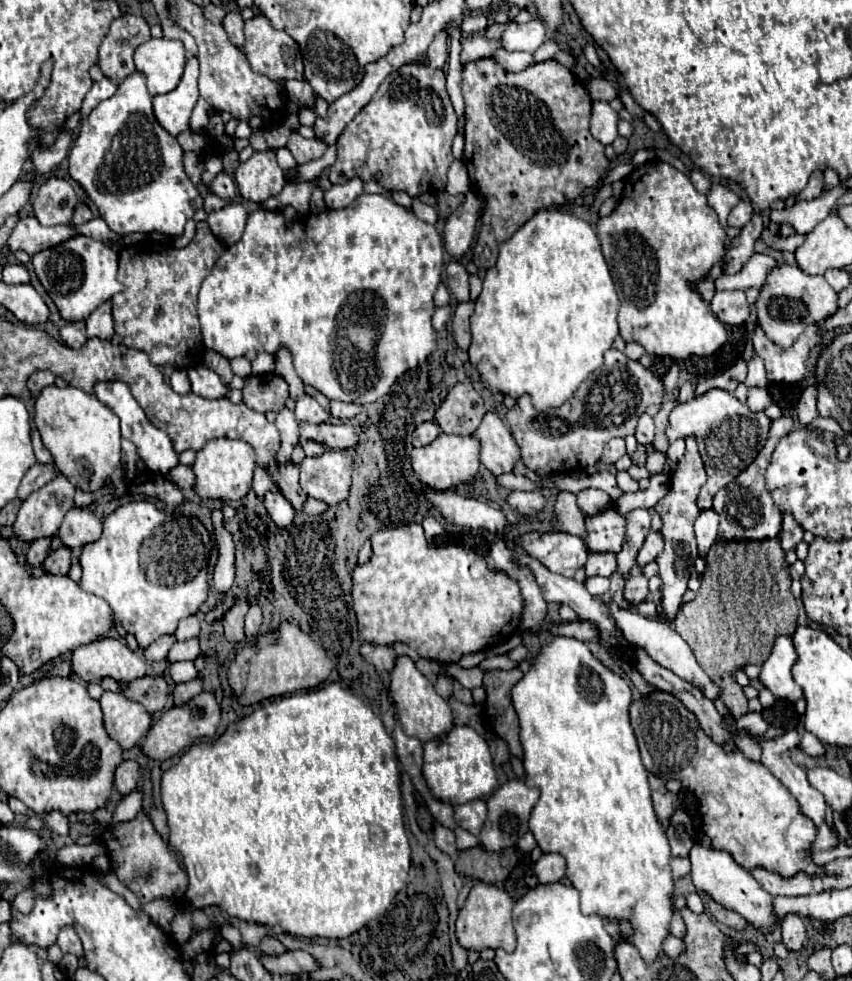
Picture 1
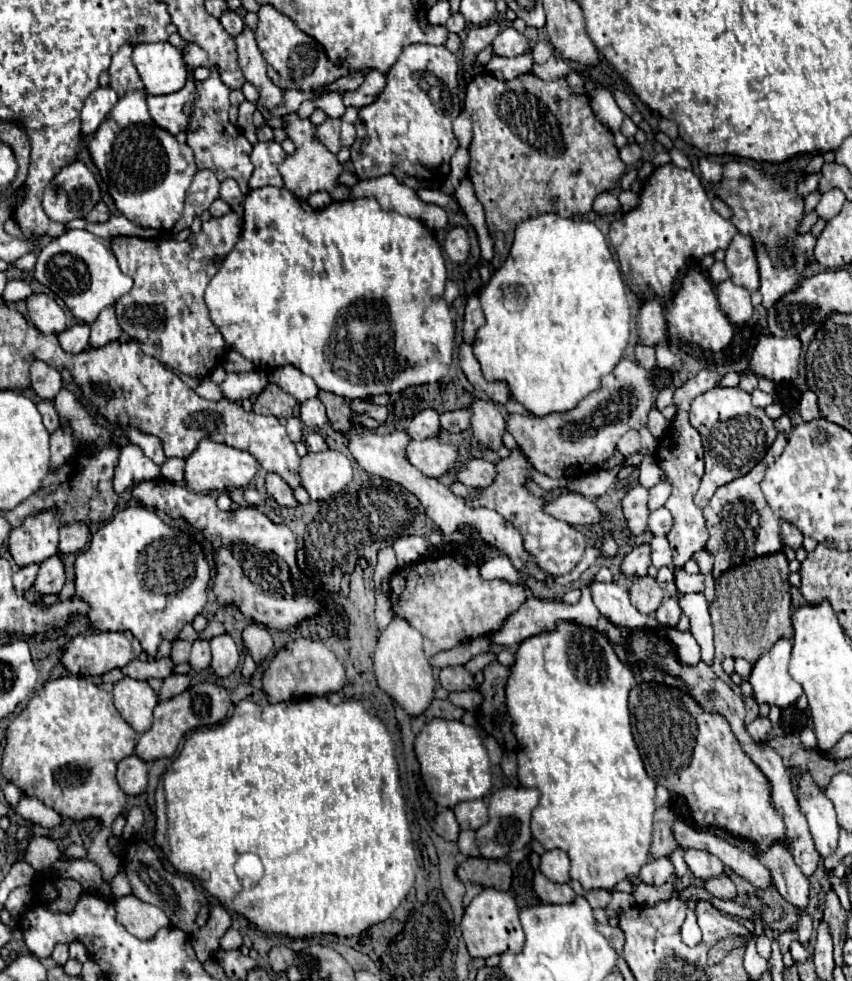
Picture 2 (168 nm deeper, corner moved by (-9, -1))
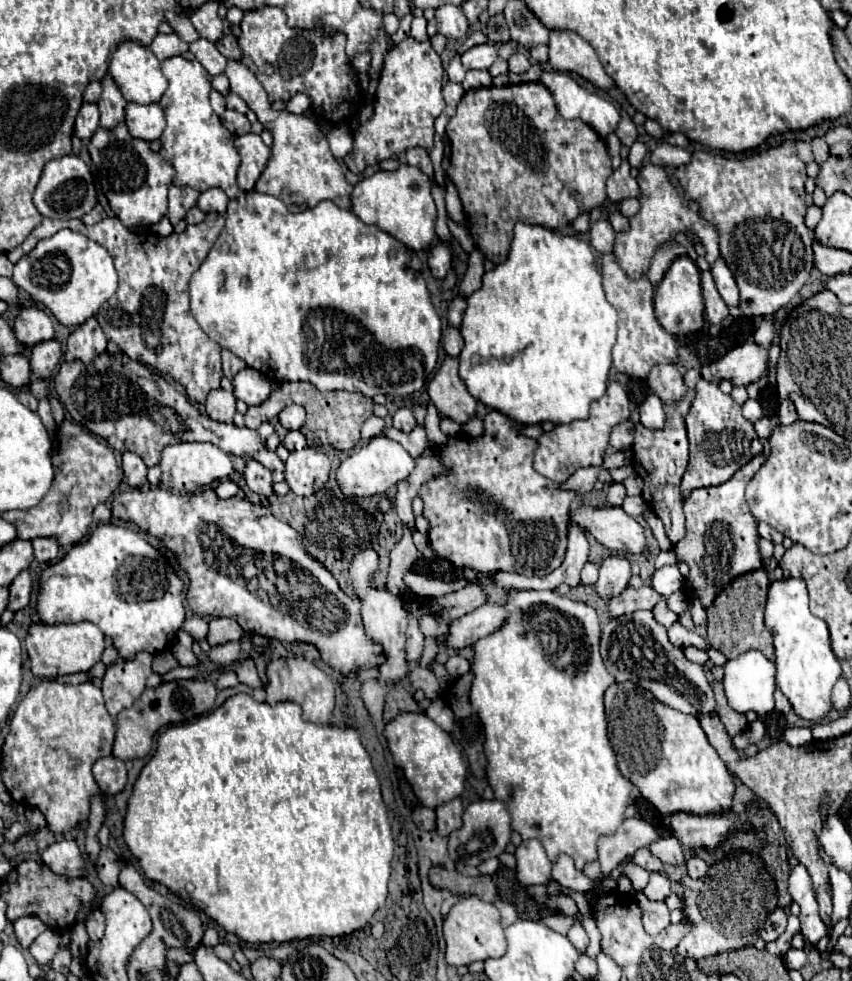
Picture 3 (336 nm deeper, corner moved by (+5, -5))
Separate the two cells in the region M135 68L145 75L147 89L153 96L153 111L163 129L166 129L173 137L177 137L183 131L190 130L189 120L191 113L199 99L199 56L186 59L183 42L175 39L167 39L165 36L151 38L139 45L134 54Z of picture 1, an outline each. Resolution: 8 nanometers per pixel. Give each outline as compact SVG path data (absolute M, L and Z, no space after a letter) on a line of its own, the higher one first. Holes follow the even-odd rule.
M152 36L134 54L135 68L145 75L151 96L173 91L183 77L186 61L183 42L165 36Z
M196 55L186 61L183 77L173 91L153 96L154 115L161 127L173 137L190 130L191 113L200 96L199 76L200 61Z

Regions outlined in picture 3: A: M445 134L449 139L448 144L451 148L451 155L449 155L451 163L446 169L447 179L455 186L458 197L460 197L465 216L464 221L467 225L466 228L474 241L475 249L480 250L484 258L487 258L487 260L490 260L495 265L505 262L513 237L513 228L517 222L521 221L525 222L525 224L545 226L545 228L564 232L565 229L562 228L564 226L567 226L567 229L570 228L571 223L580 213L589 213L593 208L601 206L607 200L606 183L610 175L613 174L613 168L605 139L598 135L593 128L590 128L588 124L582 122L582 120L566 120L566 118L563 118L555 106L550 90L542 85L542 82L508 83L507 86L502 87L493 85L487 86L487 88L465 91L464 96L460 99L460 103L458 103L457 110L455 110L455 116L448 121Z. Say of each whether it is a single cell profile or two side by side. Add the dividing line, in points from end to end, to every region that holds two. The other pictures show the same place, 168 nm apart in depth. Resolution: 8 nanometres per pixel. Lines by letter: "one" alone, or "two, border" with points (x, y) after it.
A: one

